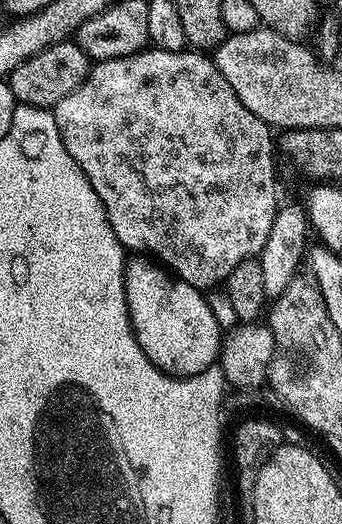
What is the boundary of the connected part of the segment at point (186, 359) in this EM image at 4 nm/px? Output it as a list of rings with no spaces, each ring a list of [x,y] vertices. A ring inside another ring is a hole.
[[[132,255],[125,260],[124,290],[138,347],[142,347],[154,367],[169,375],[193,377],[217,364],[222,330],[201,290],[177,279],[144,255]]]

